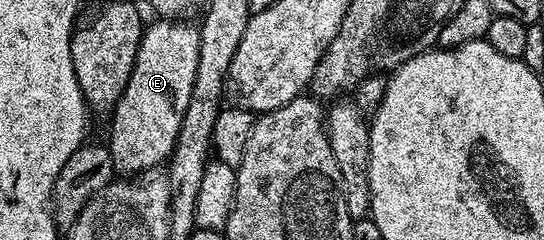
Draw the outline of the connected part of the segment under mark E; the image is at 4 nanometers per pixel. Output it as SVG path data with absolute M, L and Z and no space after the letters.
M157 21L144 28L139 53L135 57L135 65L131 69L131 77L127 81L127 89L119 97L117 106L111 112L113 124L109 127L107 146L113 158L113 170L121 177L137 177L140 171L149 171L166 162L173 153L173 146L179 137L179 129L183 125L183 113L187 113L187 105L191 101L191 89L195 85L195 73L199 65L198 28L185 27L181 21Z

